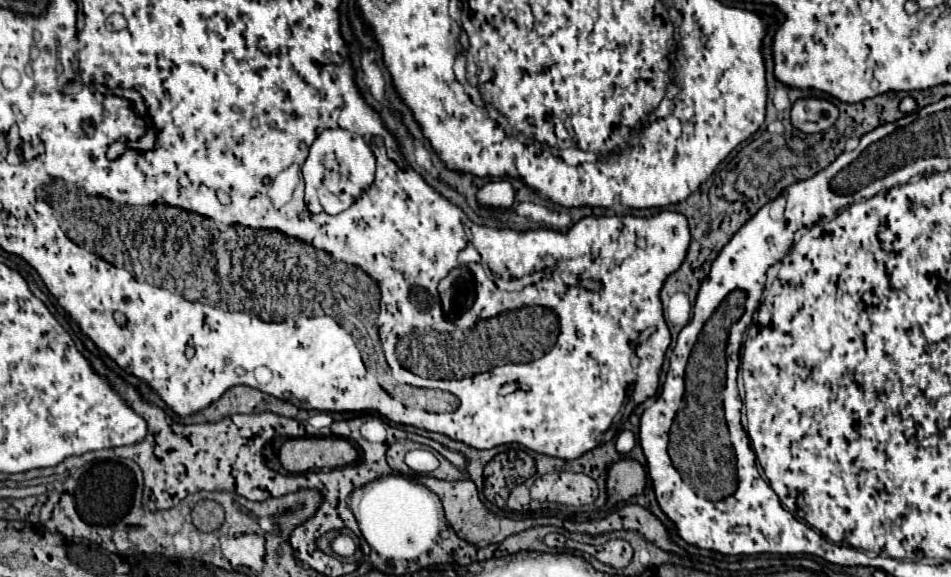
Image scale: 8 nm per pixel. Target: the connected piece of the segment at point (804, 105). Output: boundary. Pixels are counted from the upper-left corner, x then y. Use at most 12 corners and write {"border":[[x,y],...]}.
{"border":[[799,98],[791,124],[805,134],[835,124],[835,104]]}

